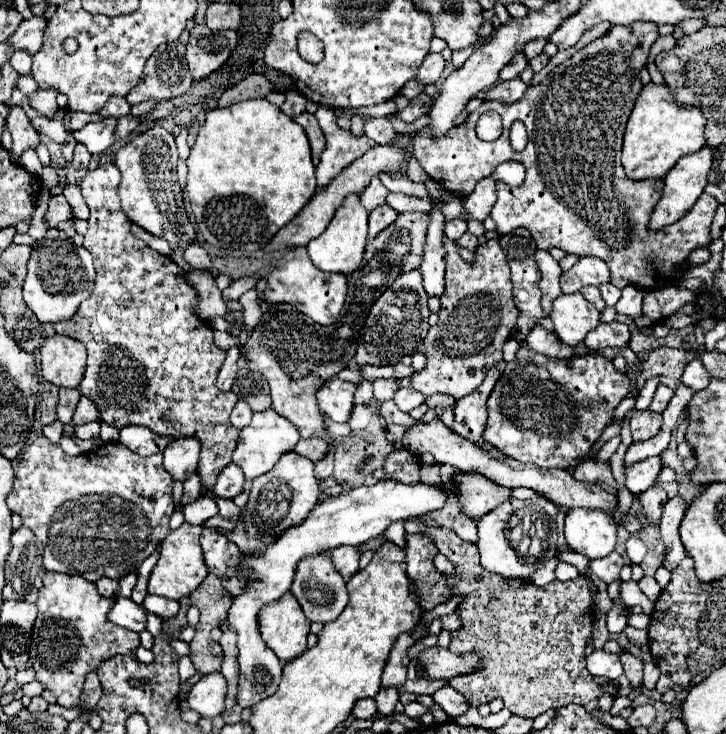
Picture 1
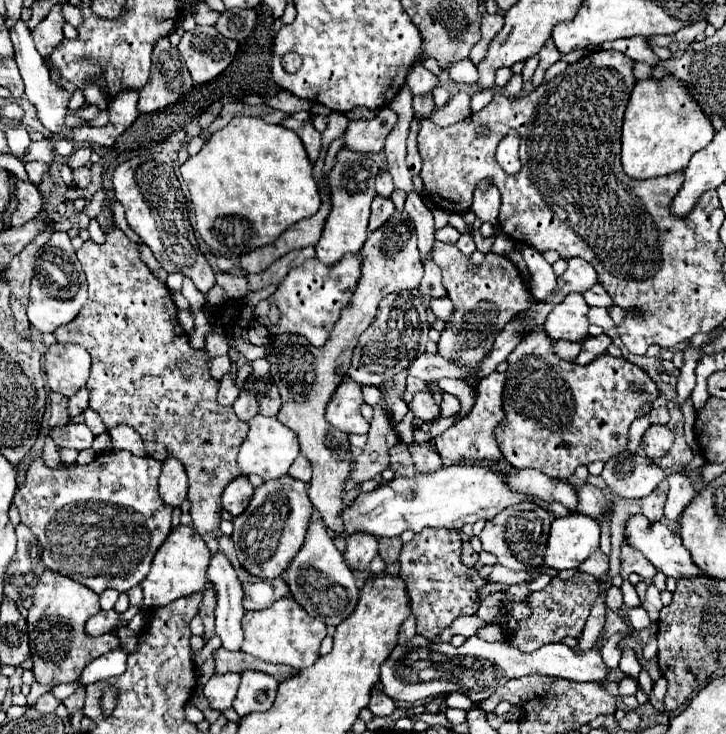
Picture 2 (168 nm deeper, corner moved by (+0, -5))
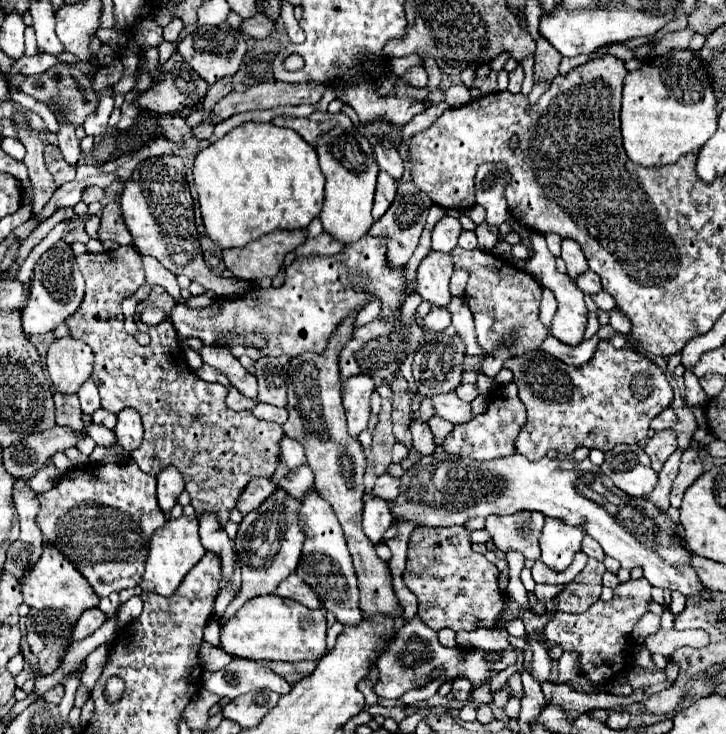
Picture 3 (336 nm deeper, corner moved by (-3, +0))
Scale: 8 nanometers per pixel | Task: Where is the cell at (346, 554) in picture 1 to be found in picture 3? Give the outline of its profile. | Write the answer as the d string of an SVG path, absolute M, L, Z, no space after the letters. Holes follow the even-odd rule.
M369 494L363 508L363 532L373 542L379 544L385 530L393 524L395 516L391 514L391 502L385 498L379 498L375 494Z

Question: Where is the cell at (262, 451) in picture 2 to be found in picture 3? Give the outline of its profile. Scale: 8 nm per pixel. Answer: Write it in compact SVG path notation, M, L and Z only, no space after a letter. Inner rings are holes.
M285 436L285 438L281 440L281 462L287 464L289 468L303 466L303 464L307 462L303 446L301 446L297 440L291 440L291 438Z

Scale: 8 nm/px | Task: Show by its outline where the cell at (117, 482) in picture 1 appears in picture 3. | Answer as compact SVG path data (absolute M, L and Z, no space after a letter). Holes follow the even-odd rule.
M129 458L123 464L87 464L63 474L45 494L39 494L39 528L45 542L55 544L87 578L99 598L139 586L147 560L147 544L167 518L157 508L157 480L139 472Z

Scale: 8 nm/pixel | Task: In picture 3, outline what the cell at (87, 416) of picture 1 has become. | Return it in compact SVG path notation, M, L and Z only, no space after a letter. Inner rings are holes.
M99 408L91 418L93 418L95 424L101 424L101 426L105 426L109 430L113 430L115 424L117 424L117 416L111 414L111 412L107 412L107 410L103 410L103 408Z

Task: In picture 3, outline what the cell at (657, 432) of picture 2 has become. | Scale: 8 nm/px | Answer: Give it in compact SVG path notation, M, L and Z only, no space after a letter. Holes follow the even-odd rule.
M673 430L655 432L645 446L645 452L651 458L651 468L659 472L665 460L671 456L671 452L675 452L675 448L677 448L677 434Z

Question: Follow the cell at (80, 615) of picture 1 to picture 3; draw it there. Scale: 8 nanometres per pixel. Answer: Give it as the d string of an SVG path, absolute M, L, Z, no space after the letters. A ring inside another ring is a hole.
M53 544L43 546L43 554L37 560L37 564L31 566L29 572L21 578L21 594L23 602L29 606L27 614L29 648L39 660L39 670L43 674L53 674L59 668L67 652L67 646L71 644L71 628L85 610L95 608L99 604L99 598L95 596L91 584L75 568L75 564Z

